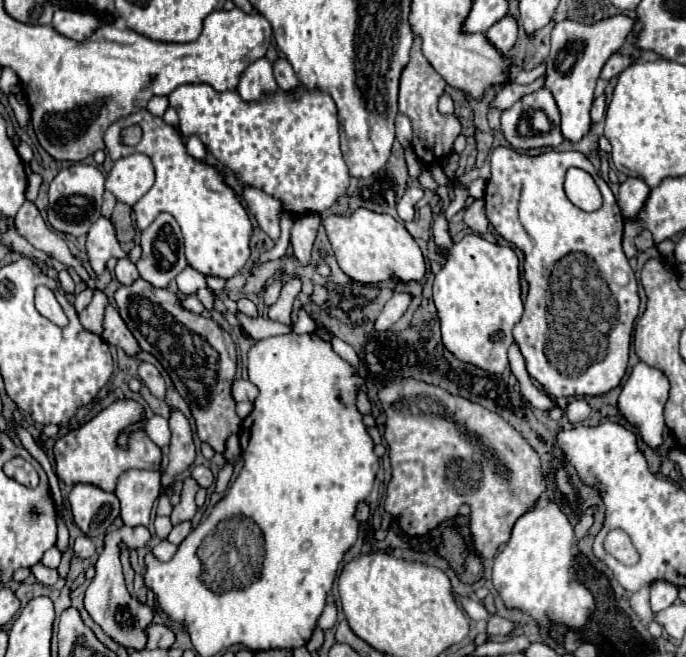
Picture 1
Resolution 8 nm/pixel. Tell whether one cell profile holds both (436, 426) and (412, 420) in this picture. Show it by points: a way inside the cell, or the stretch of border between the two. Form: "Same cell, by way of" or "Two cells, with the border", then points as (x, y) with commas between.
Same cell, by way of (426, 418)

